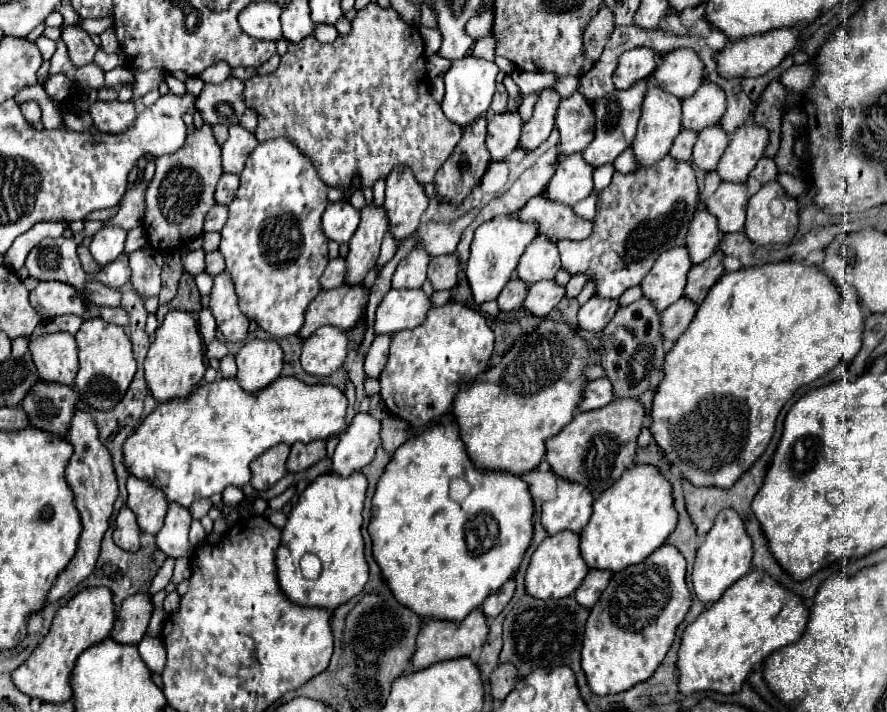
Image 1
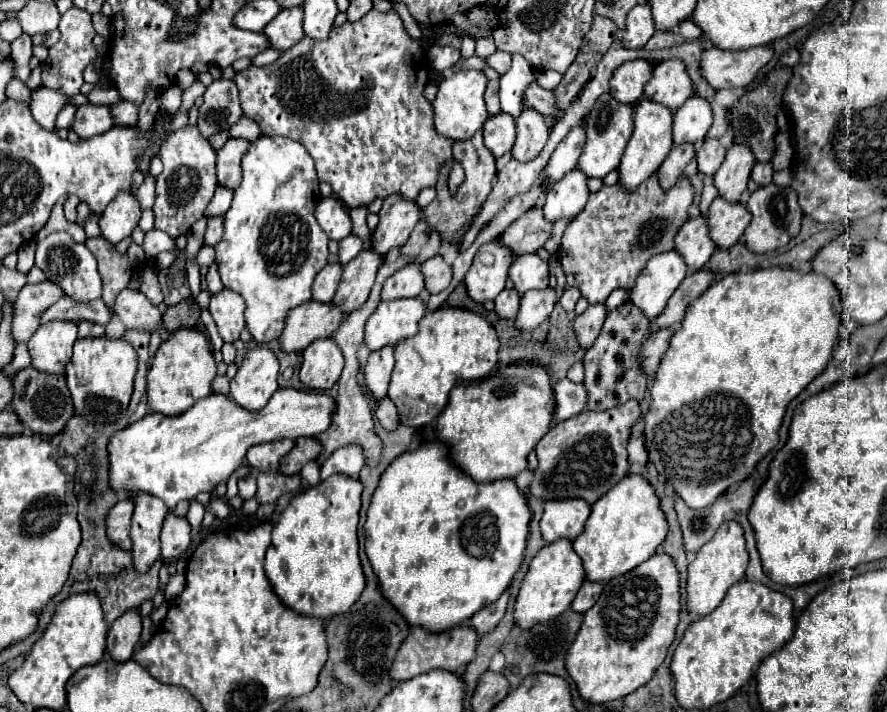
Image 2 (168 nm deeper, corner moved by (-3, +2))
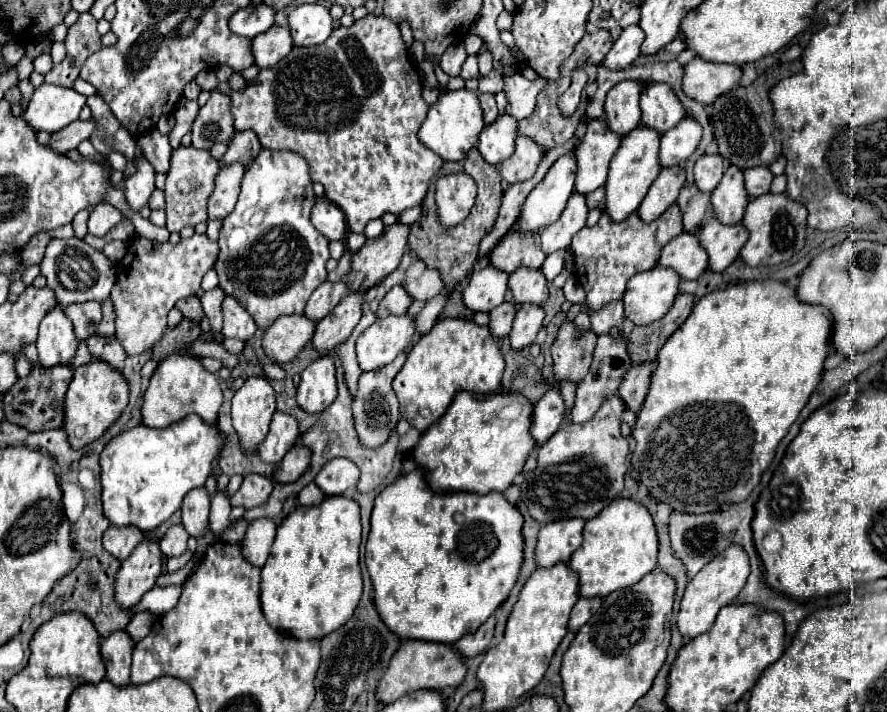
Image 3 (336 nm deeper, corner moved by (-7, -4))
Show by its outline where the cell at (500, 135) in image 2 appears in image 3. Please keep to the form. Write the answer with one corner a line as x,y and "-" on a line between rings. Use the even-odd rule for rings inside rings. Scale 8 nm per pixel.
500,116
494,124
488,124
478,142
478,150
490,164
500,164
514,152
514,140
518,136
516,132
516,118
512,116

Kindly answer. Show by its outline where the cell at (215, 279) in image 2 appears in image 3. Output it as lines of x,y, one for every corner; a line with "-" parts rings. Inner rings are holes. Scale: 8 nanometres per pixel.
212,288
202,296
202,308
204,314
210,318
212,332
218,332
222,328
222,300
226,298
222,288

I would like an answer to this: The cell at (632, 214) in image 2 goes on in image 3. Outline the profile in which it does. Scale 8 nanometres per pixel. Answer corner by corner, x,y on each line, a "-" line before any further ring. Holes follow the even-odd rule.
672,204
656,222
646,224
636,212
622,222
614,222
608,212
602,212
598,224
584,226
570,244
574,254
574,276
586,292
586,306
590,310
600,310
602,306
622,300
626,292
626,282
636,274
650,270
658,264
662,248
678,234
684,232
682,212
678,204

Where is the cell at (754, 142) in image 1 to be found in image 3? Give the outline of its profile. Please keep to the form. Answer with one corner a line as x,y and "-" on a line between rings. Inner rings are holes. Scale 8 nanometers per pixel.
734,164
724,172
724,178
712,192
712,206
716,218
724,224
742,222
744,210
748,206
748,192
744,188
744,170

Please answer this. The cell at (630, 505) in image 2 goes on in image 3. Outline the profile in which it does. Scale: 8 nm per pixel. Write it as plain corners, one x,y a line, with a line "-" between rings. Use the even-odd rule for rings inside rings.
616,498
600,516
584,526
584,542
572,554
570,568
580,574
580,596
608,596
618,588
628,588
656,568
658,534
646,506
632,498

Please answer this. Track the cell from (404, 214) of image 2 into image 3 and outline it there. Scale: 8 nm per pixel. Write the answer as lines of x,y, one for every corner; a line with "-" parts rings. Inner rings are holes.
396,222
394,226
386,226
378,238
366,240
366,244
354,254
354,262
346,278
348,288
368,290
394,272
408,248
408,232
408,224

